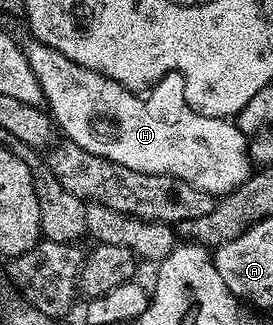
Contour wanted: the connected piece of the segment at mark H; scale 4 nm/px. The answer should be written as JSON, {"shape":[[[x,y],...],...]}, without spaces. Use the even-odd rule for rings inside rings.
{"shape":[[[25,40],[22,48],[30,63],[30,71],[34,71],[44,92],[47,112],[58,126],[59,132],[61,129],[63,136],[78,147],[94,155],[102,155],[102,159],[110,159],[122,167],[130,167],[130,171],[142,171],[146,175],[170,175],[174,179],[190,183],[190,187],[198,187],[213,195],[230,193],[248,180],[249,138],[235,120],[202,115],[197,109],[191,109],[184,100],[181,74],[165,73],[141,95],[127,89],[122,83],[111,81],[105,73],[96,73],[93,69],[66,59],[62,51],[54,51],[54,47],[46,47],[46,43],[41,41]]]}

